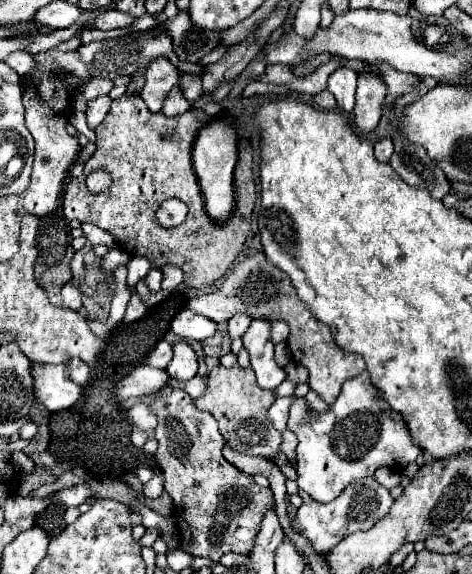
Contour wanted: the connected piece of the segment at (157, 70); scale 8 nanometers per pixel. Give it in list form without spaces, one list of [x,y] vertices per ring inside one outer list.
[[[157,58],[157,60],[149,62],[145,80],[147,82],[141,92],[141,98],[151,112],[161,112],[165,96],[179,82],[179,72],[177,72],[177,68],[173,68],[173,64],[169,64],[169,60]]]

